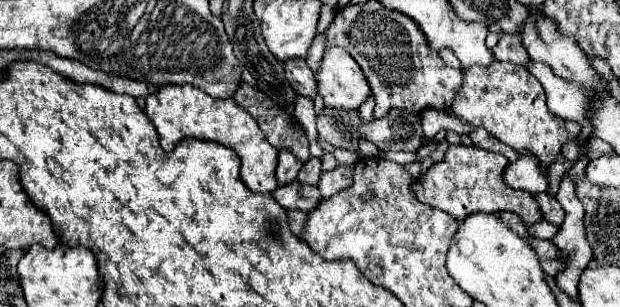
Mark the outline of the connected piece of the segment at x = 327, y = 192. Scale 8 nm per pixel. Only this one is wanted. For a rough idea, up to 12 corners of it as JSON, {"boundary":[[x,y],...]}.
{"boundary":[[353,167],[323,171],[319,191],[331,197],[351,185]]}

